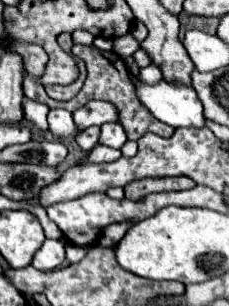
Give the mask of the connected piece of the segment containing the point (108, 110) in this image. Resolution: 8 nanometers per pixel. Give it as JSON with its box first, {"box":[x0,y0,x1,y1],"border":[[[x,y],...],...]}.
{"box":[74,100,118,128],"border":[[[102,100],[88,102],[86,106],[82,106],[74,112],[74,122],[80,128],[102,126],[106,122],[116,122],[116,120],[118,120],[118,112],[114,110],[114,106],[110,106],[110,102],[102,102]]]}

